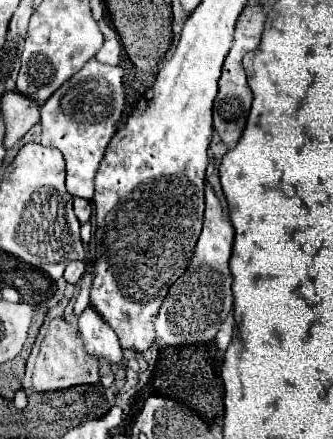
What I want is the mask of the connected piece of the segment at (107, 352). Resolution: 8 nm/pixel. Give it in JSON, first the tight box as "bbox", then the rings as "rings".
{"bbox":[78,306,124,364],"rings":[[[94,306],[84,308],[78,318],[78,330],[82,334],[88,354],[104,358],[110,364],[120,364],[124,360],[118,336],[110,326],[106,326],[106,322],[102,322],[102,316],[96,314]]]}

